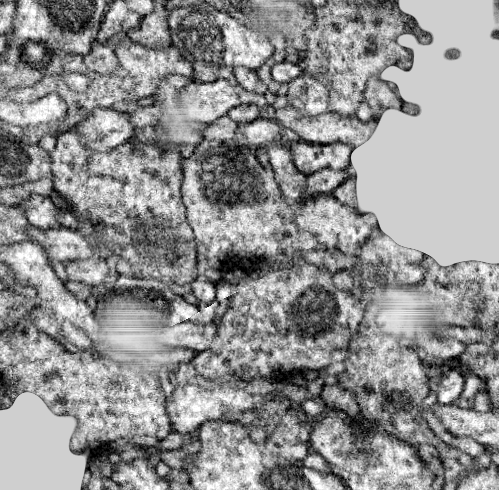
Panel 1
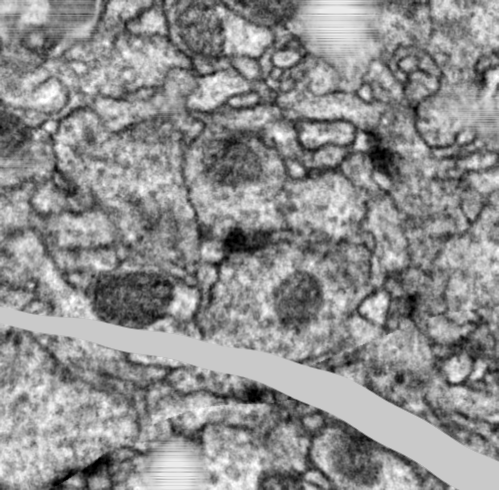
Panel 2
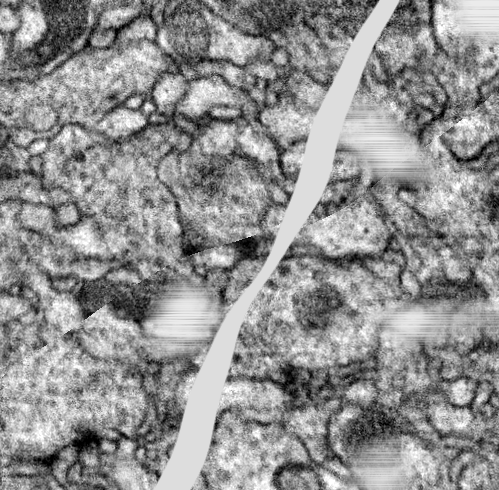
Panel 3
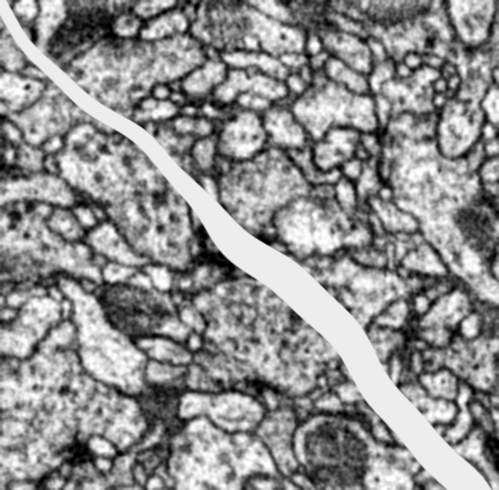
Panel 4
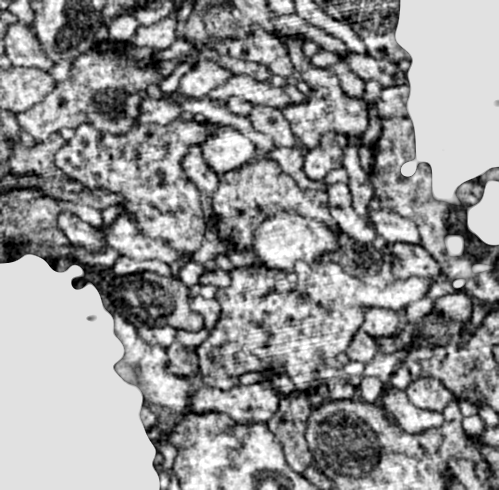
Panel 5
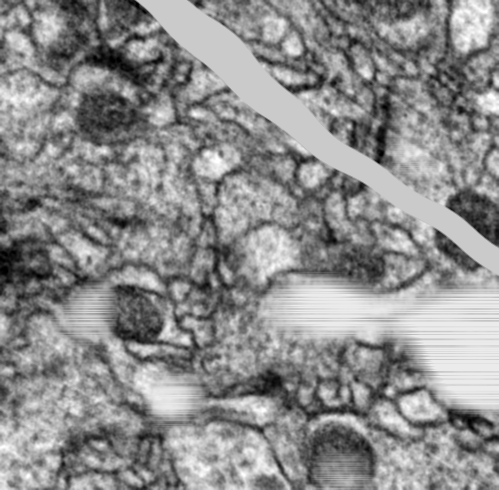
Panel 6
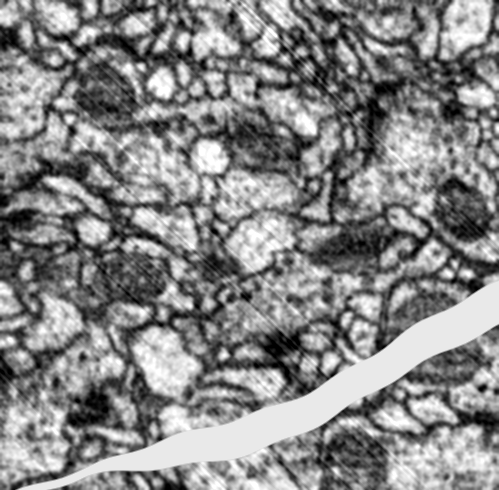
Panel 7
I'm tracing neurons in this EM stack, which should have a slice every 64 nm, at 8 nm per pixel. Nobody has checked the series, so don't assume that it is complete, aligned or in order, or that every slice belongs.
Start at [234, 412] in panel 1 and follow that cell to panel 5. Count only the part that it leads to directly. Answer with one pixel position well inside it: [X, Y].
[245, 405]

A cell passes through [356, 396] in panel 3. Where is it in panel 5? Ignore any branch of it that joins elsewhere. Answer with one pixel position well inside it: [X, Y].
[339, 390]

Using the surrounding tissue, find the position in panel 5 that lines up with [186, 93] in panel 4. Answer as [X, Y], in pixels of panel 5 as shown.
[179, 99]

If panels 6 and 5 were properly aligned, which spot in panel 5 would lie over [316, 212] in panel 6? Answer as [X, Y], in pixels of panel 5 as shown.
[322, 204]

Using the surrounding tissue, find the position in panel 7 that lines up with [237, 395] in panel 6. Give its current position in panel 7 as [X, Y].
[236, 368]

